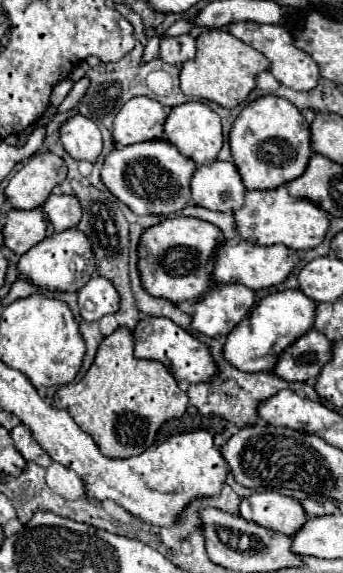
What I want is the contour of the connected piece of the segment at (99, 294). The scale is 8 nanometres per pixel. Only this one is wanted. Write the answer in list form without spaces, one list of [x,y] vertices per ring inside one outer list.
[[[91,277],[91,281],[79,291],[79,309],[85,321],[99,321],[107,313],[117,313],[121,297],[115,285],[105,277]]]

